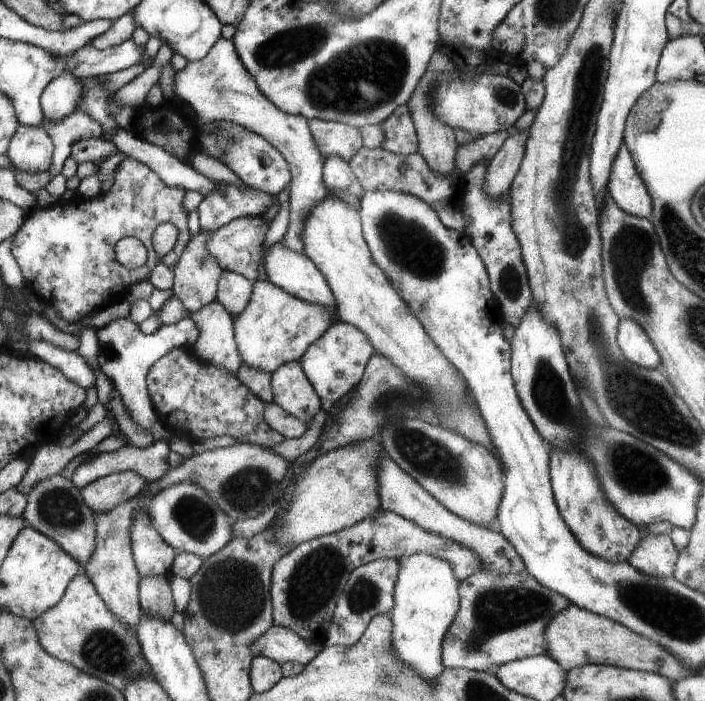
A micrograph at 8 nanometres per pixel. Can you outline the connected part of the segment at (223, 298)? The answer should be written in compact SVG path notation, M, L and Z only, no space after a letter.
M223 271L217 283L217 302L220 302L232 317L240 316L250 302L253 282L236 272Z

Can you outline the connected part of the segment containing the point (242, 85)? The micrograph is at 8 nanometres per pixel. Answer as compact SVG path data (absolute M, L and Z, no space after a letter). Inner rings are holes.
M221 38L217 45L206 54L205 58L189 62L188 66L176 72L174 78L174 94L180 98L177 104L184 107L189 105L195 111L192 121L199 130L202 124L208 122L232 122L240 124L246 130L261 135L270 142L286 160L292 174L290 189L290 222L284 237L278 242L298 254L307 254L304 234L306 220L314 208L326 198L328 190L322 176L324 175L324 156L320 154L314 136L309 128L309 119L301 115L292 115L272 104L272 100L260 92L256 78L242 64L234 42Z

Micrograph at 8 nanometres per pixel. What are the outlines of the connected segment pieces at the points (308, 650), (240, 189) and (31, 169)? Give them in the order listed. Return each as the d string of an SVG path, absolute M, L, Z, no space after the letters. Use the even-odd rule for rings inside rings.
M273 625L253 643L252 652L253 657L273 659L281 665L286 662L298 662L307 666L317 658L318 647L323 645L310 646L310 641L302 639L290 628Z
M220 182L219 184L220 190L203 198L197 208L201 229L206 232L213 233L238 218L263 217L272 200L276 199L268 192L242 186L240 182L236 184Z
M20 124L6 156L14 170L38 174L50 168L53 151L52 138L43 127Z

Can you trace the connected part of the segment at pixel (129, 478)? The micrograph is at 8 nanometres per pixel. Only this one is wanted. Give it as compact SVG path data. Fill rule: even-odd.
M128 470L110 474L88 484L81 490L93 512L110 512L118 504L129 502L148 485L149 480Z

